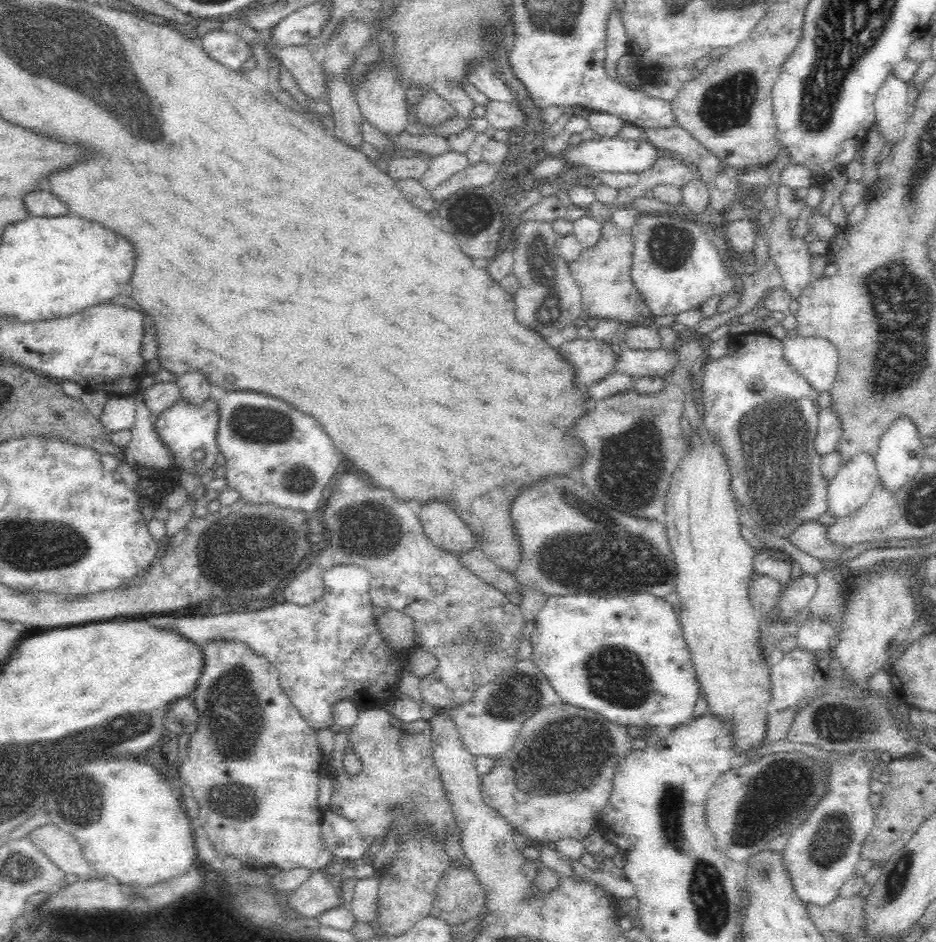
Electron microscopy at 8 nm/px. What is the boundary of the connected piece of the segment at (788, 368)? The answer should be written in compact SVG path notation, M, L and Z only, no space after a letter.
M764 331L730 335L728 352L716 360L706 360L702 368L698 402L704 423L720 437L728 455L737 505L751 522L755 522L761 534L790 539L801 525L816 522L828 513L831 480L824 473L825 454L818 452L816 445L816 438L820 436L820 391L785 358L781 339Z

